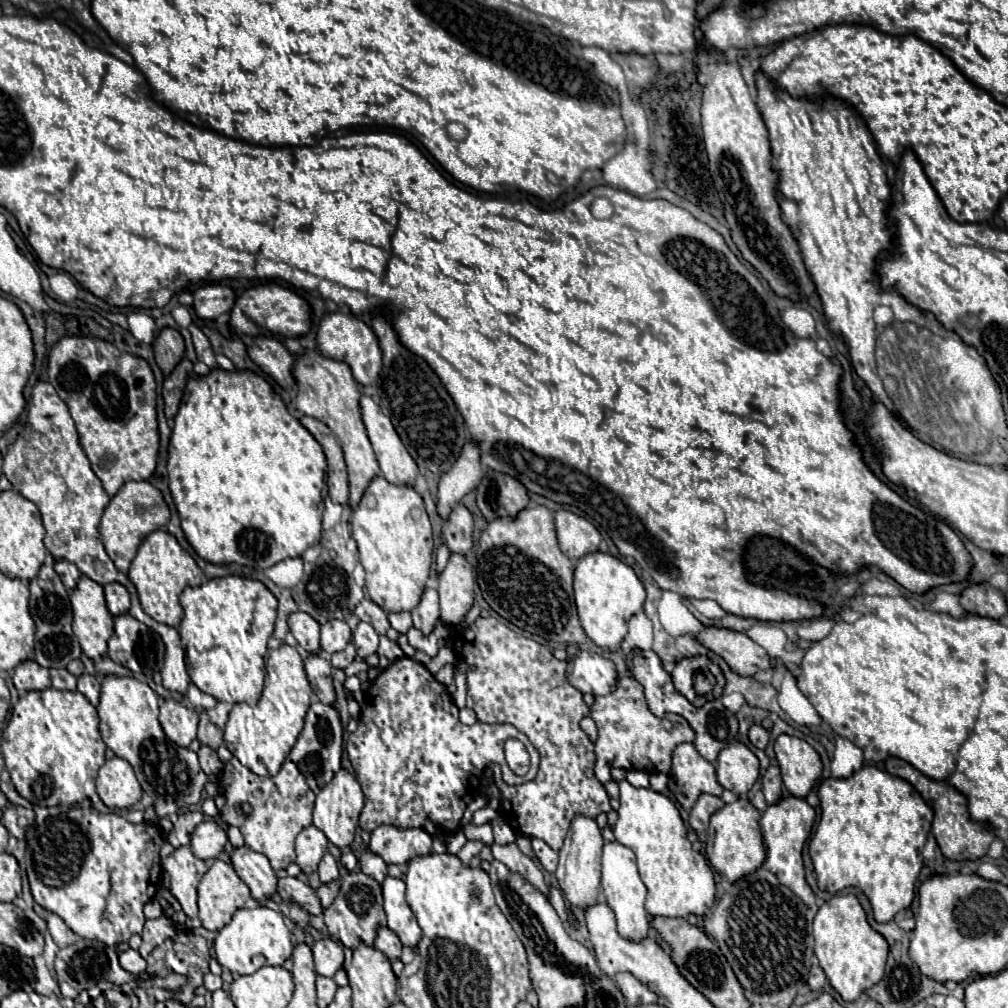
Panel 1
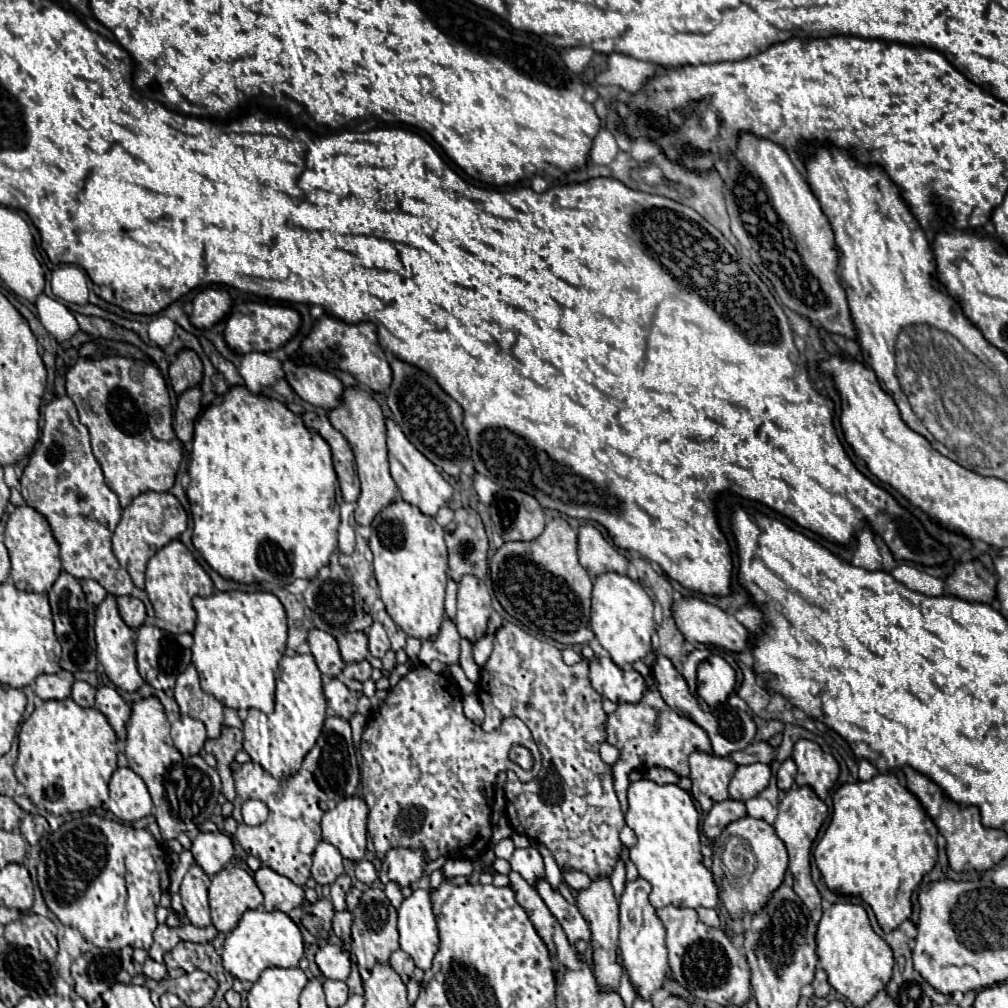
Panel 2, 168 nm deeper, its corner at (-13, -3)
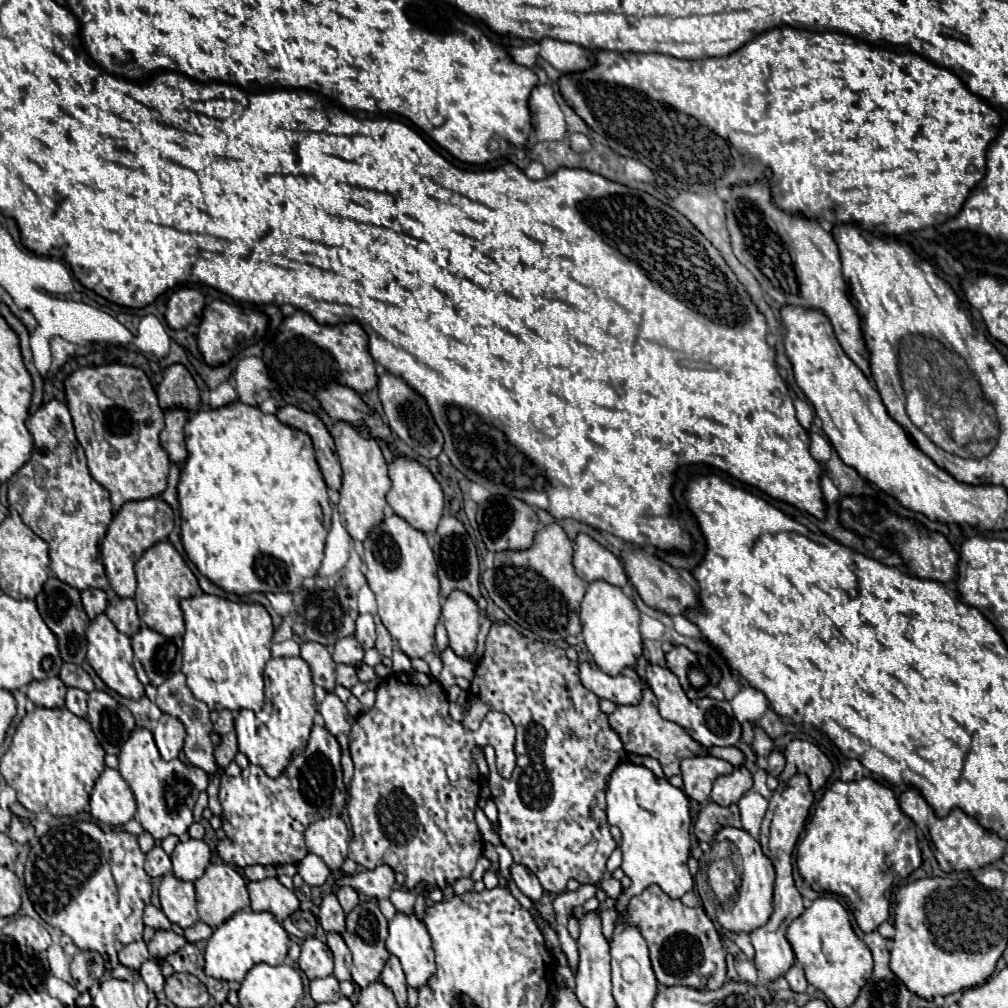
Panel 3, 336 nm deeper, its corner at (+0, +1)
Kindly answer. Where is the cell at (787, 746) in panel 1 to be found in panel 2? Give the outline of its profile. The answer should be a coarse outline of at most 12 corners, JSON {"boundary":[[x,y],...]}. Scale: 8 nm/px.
{"boundary":[[811,740],[795,744],[795,782],[825,800],[837,760]]}

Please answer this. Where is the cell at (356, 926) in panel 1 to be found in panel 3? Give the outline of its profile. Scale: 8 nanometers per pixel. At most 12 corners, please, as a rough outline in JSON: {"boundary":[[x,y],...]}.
{"boundary":[[374,898],[346,914],[354,982],[380,978],[388,920]]}

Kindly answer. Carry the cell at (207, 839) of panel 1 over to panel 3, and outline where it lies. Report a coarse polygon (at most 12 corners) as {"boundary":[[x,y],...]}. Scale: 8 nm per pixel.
{"boundary":[[188,838],[172,852],[172,872],[196,880],[210,864],[204,840]]}

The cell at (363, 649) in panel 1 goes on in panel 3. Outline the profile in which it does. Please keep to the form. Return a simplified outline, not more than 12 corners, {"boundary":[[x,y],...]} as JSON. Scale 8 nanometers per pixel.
{"boundary":[[370,614],[356,620],[354,638],[364,650],[374,648],[376,632]]}

